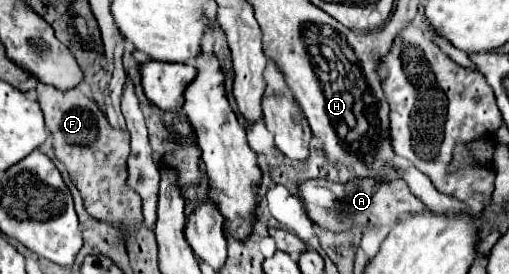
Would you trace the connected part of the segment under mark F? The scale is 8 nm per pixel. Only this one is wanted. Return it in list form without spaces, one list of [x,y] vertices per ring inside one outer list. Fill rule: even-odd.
[[[39,83],[37,97],[45,113],[45,123],[53,135],[55,157],[67,167],[73,185],[83,197],[83,205],[91,217],[117,227],[123,237],[131,237],[143,223],[141,197],[127,187],[127,157],[129,157],[129,133],[113,129],[99,105],[87,91],[75,87],[71,91],[59,91],[51,85]]]

